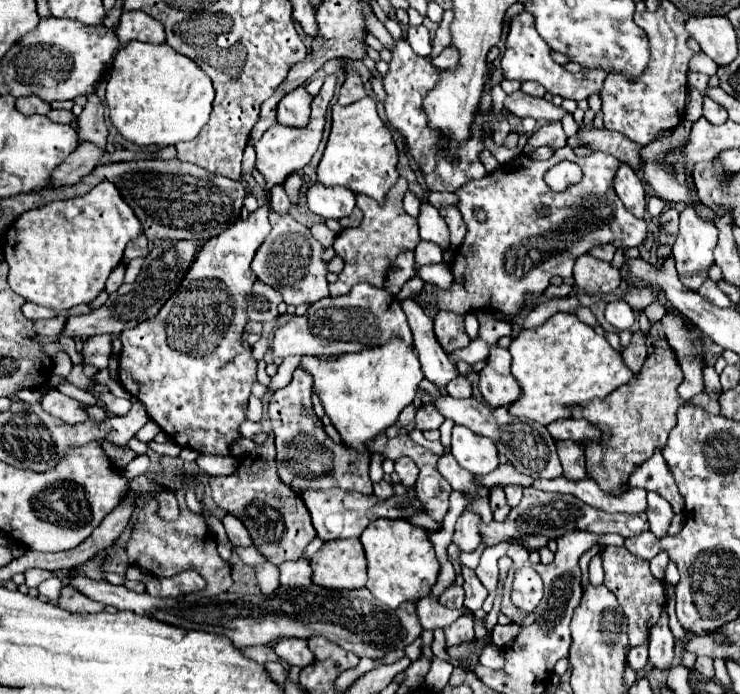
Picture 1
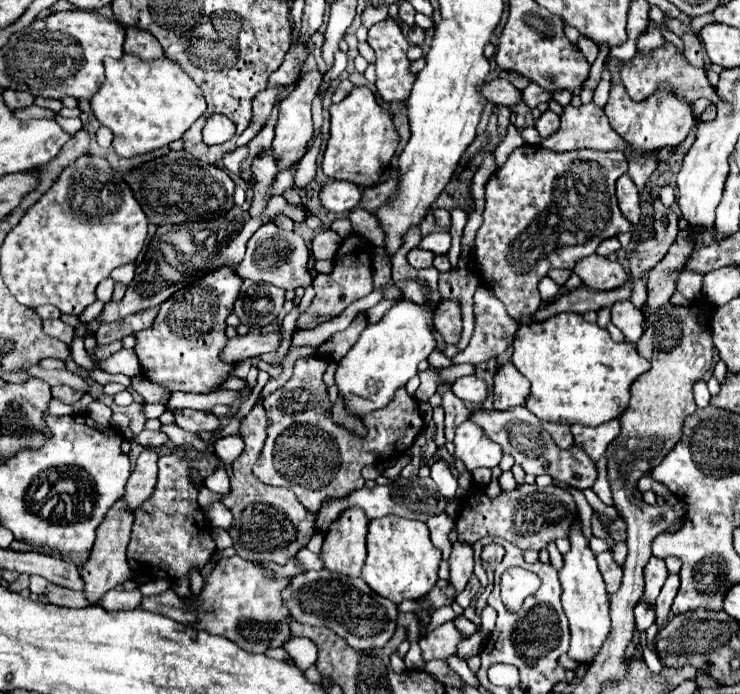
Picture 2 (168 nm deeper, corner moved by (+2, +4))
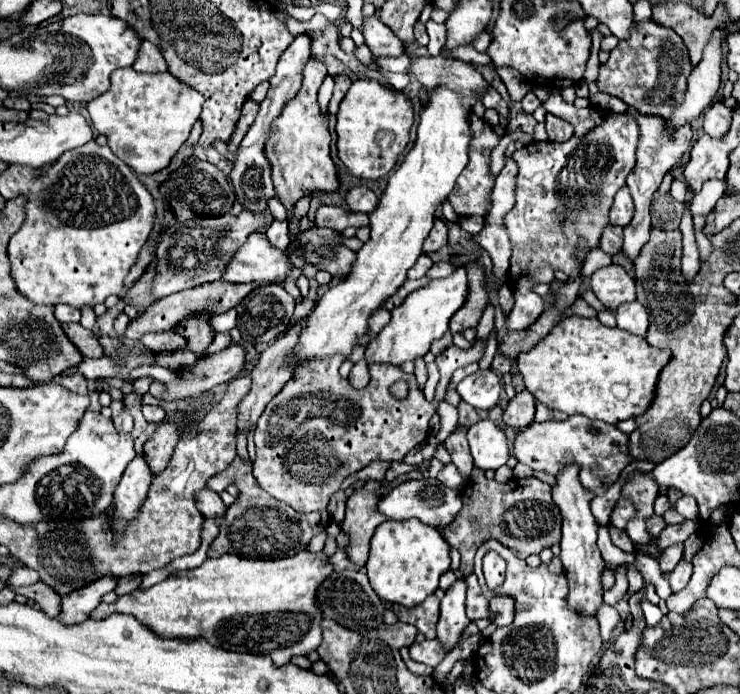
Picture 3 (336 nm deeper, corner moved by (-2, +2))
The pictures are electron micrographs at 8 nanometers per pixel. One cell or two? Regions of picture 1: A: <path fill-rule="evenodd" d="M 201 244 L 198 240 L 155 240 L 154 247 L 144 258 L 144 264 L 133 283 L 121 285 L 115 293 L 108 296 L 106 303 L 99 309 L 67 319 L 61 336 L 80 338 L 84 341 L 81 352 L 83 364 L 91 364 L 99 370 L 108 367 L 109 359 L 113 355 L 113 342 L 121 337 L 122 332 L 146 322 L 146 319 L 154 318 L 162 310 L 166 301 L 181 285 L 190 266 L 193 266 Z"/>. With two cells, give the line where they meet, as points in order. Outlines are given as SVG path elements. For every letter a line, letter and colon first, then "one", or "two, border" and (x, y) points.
A: two, border (120, 334), (117, 332), (94, 334), (84, 341)

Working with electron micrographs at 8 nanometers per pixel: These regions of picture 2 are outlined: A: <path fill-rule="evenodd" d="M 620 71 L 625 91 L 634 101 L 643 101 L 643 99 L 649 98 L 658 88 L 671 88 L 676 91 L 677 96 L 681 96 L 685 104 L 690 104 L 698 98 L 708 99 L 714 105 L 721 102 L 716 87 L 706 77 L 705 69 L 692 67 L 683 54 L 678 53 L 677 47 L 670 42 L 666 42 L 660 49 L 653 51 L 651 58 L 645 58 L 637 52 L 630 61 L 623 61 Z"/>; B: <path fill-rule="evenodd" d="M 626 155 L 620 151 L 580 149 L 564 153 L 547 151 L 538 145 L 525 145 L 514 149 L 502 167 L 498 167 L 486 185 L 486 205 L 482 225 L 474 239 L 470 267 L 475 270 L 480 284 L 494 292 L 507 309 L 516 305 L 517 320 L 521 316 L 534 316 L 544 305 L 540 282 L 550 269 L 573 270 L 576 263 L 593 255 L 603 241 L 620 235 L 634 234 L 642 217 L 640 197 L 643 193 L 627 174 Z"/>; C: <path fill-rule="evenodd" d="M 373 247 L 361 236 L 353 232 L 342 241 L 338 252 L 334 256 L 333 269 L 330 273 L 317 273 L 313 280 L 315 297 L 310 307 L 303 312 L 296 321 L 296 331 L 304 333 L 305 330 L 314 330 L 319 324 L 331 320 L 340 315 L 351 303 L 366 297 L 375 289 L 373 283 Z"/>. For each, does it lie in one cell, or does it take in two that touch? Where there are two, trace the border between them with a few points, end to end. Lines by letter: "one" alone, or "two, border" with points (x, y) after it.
A: one
B: two, border (626, 174), (621, 175), (616, 180), (614, 192), (620, 213), (629, 222), (638, 227)
C: one

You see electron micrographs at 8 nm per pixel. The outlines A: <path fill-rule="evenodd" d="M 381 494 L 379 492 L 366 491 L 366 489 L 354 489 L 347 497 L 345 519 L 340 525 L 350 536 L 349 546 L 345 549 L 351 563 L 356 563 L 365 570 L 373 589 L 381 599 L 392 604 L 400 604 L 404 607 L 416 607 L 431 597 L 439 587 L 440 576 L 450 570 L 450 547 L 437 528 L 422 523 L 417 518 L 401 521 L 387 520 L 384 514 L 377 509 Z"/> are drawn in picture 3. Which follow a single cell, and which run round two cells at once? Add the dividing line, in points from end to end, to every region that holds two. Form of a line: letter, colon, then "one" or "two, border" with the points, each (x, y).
A: two, border (387, 520), (370, 537), (368, 556), (364, 563), (364, 568)

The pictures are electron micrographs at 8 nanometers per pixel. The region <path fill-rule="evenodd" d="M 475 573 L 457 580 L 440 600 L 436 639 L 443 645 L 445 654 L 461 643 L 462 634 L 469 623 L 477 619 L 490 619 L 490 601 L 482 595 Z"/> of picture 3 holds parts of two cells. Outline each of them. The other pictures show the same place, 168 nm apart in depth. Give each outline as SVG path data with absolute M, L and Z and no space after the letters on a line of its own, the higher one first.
M472 572L472 574L465 576L465 580L467 585L465 610L468 619L470 622L477 619L490 619L490 601L482 595L476 574Z
M465 579L457 580L440 600L436 639L443 645L445 654L459 646L464 630L471 623L465 610L466 588Z

